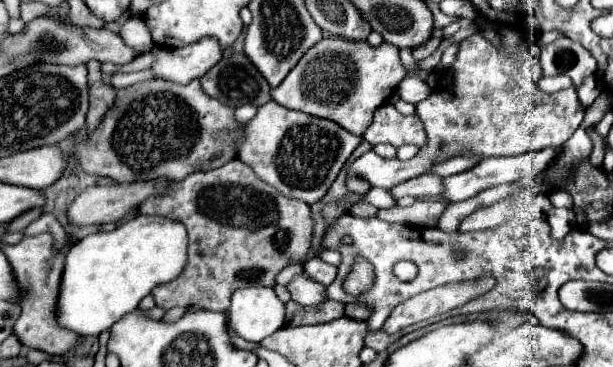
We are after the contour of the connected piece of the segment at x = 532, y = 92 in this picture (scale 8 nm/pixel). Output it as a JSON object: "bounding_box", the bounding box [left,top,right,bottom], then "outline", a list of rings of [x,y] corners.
{"bounding_box":[349,32,585,190],"outline":[[[481,32],[465,38],[459,44],[455,62],[443,72],[431,96],[417,104],[417,116],[427,132],[427,144],[417,156],[401,162],[397,158],[381,158],[369,150],[351,164],[349,174],[363,176],[371,186],[389,190],[465,150],[479,156],[515,156],[565,144],[581,126],[585,110],[575,88],[553,94],[539,90],[537,83],[543,76],[538,60],[541,50],[534,35],[529,37],[529,50],[526,60],[531,61],[524,61],[521,66],[507,50],[487,42]]]}

